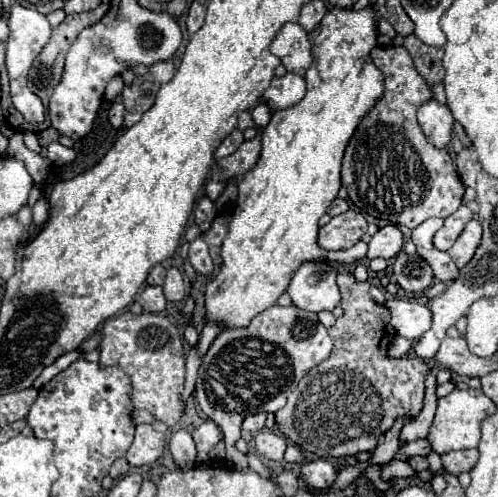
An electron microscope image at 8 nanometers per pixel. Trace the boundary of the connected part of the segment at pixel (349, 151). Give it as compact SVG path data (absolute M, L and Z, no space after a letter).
M373 47L371 51L373 63L381 69L385 75L385 91L381 99L371 107L371 111L361 119L359 127L355 129L343 157L343 169L341 179L343 185L347 185L349 199L355 203L355 207L375 219L385 219L393 225L405 225L409 229L415 229L429 217L449 217L455 213L463 199L463 185L459 181L459 175L453 167L453 161L445 149L435 149L423 135L419 123L417 123L417 109L425 101L431 99L431 87L423 77L419 77L419 71L415 69L415 63L411 61L411 55L405 47Z

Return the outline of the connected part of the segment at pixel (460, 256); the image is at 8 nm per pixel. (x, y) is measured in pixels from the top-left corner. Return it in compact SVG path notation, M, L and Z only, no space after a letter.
M471 219L465 225L465 229L461 231L461 235L457 237L455 245L447 251L459 269L469 263L469 259L473 257L479 241L481 241L481 225L479 225L479 221Z

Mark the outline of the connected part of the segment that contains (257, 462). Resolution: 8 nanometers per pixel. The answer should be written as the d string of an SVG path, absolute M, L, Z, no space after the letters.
M249 451L249 453L247 453L247 459L249 459L249 467L251 467L253 471L257 471L257 473L263 475L263 477L269 477L269 469L263 465L263 461L259 459L259 455L255 455L253 451Z

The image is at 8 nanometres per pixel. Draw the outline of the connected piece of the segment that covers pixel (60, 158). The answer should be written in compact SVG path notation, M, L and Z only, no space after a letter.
M53 141L53 143L47 147L45 157L47 157L53 165L65 165L65 163L71 163L71 161L75 159L75 151L63 147L63 145L57 143L57 141Z

